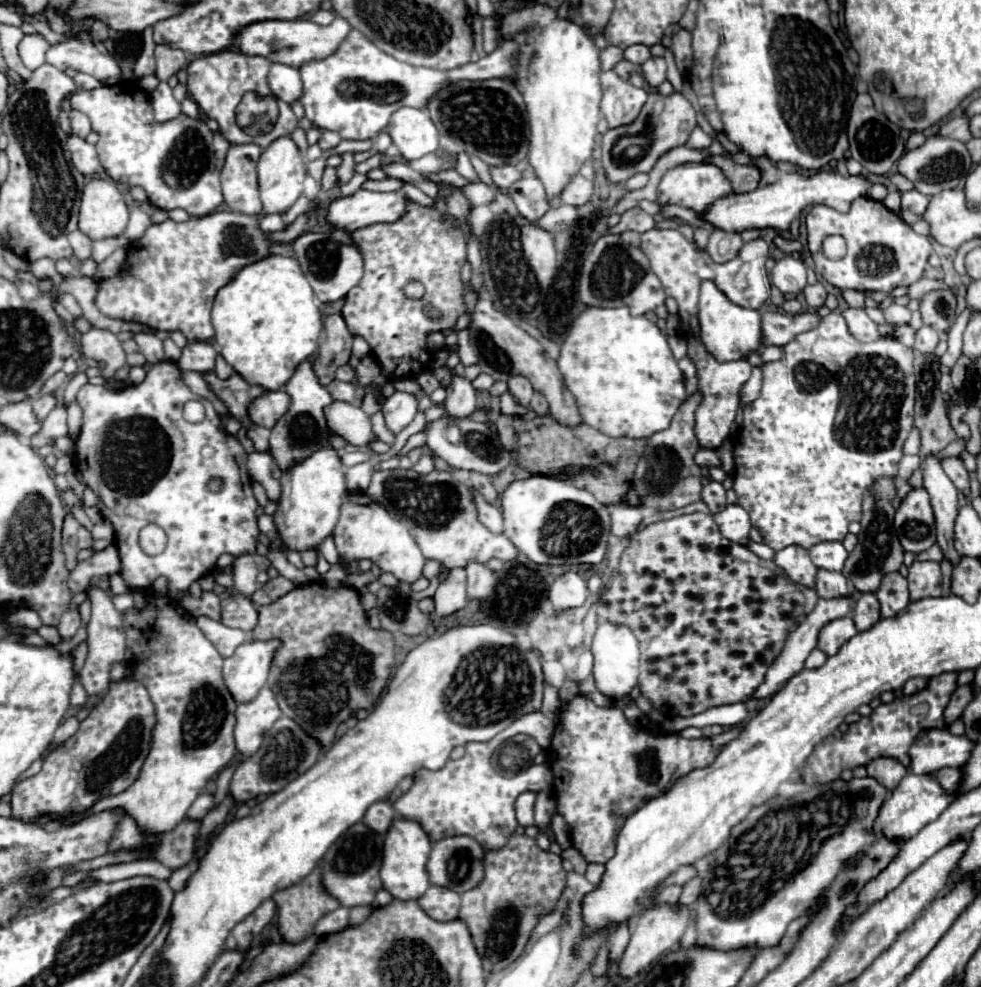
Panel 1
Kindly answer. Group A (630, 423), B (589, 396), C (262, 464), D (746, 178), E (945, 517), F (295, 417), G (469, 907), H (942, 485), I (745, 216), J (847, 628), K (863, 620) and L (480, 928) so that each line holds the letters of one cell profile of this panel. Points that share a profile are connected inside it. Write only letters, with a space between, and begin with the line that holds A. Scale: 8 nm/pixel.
A B
C
D
E H
F
G L
I
J
K

